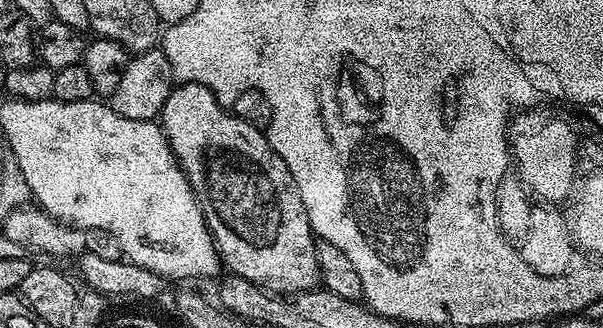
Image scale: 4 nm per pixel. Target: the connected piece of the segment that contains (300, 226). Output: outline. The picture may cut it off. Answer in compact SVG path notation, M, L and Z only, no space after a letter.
M288 185L288 205L284 205L284 229L280 229L280 237L276 237L276 245L272 245L272 249L252 249L252 245L236 241L232 233L224 233L220 225L216 225L212 240L216 242L216 252L219 253L220 260L229 274L244 277L270 294L289 295L306 292L321 284L316 258L317 238L310 227L306 207L302 207L302 195L298 195L296 185Z

